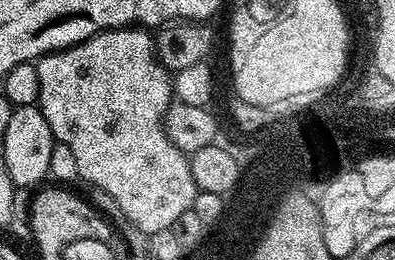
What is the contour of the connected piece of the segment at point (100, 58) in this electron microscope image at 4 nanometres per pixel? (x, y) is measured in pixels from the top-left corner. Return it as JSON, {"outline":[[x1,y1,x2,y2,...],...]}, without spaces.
{"outline":[[142,26,129,28,114,28,108,32,99,32,91,36,85,42,74,44,72,48,62,48,60,52,51,52,47,56,41,56,34,61,37,70,37,78,41,82,39,91,39,103,37,107,45,114,45,122,49,122,49,130,55,135,56,141,67,143,73,155,77,158,77,170,79,176,93,187,101,187,106,193,116,200,126,217,138,230,150,234,157,231,174,229,177,218,181,214,191,211,191,204,195,201,196,187,191,173,191,162,189,156,183,153,170,141,164,128,164,117,173,103,173,76,167,67,155,56,155,41,152,33]]}

